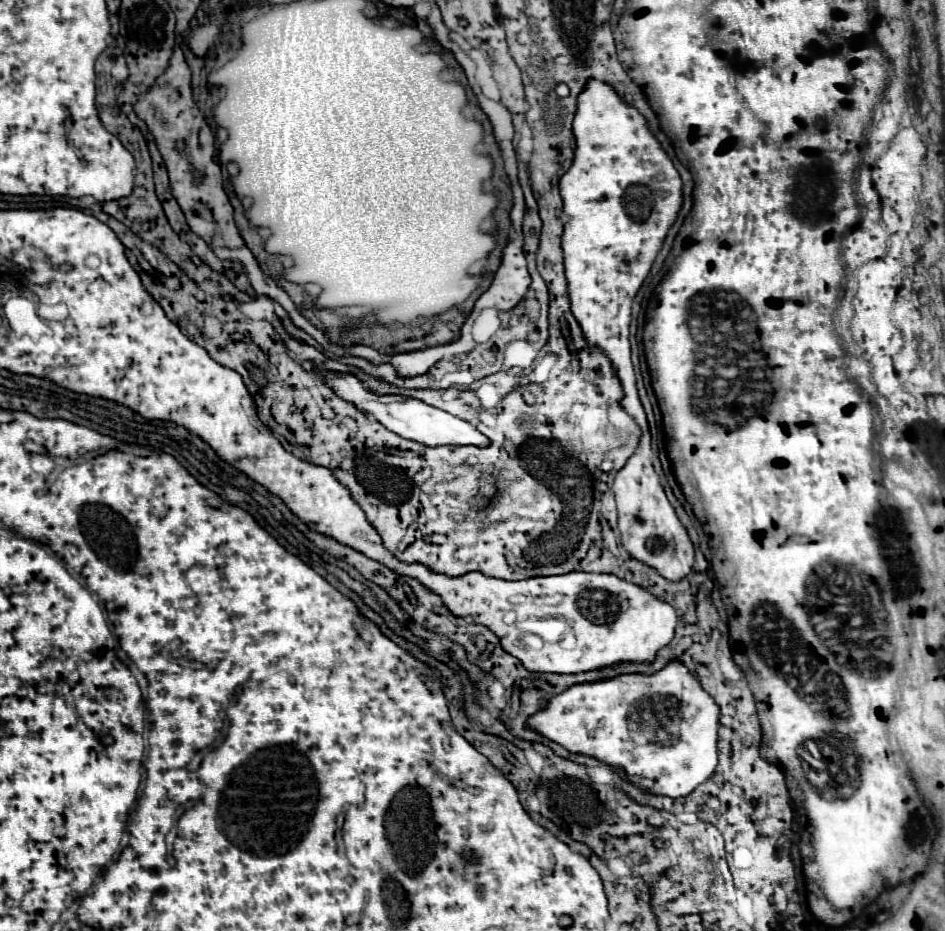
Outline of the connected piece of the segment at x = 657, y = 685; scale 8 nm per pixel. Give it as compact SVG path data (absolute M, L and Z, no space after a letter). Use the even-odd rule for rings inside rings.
M671 662L667 664L661 672L657 674L651 674L651 676L645 676L645 674L625 674L621 678L615 678L615 680L605 680L605 682L593 682L593 684L575 684L571 688L567 688L565 692L553 696L545 708L537 710L533 716L527 718L525 726L529 730L535 730L539 732L543 738L551 740L551 742L557 742L561 744L563 748L567 748L569 752L573 754L583 754L583 756L591 756L611 768L615 768L617 772L621 772L625 776L625 780L629 780L633 786L641 788L643 792L647 794L657 794L657 796L669 796L669 798L683 798L687 794L691 794L701 782L705 782L713 772L715 772L715 766L717 766L717 730L719 730L719 708L715 704L715 700L701 688L701 684L697 682L695 674L683 666L681 662ZM667 698L675 698L675 706L677 708L667 708L665 710L665 700Z

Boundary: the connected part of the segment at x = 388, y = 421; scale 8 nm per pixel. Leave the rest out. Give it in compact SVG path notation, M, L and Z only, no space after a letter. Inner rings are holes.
M321 372L323 382L331 384L333 390L339 394L339 398L345 398L347 402L353 402L359 410L365 410L367 414L371 414L375 420L379 420L387 430L399 434L401 438L419 442L423 446L479 446L485 448L489 446L489 438L485 434L481 434L473 424L469 424L467 420L461 420L445 410L433 408L421 400L415 398L407 398L407 396L375 396L373 392L369 392L365 388L365 384L361 380L357 380L351 374L341 374L341 378L337 378L337 374L333 372Z

